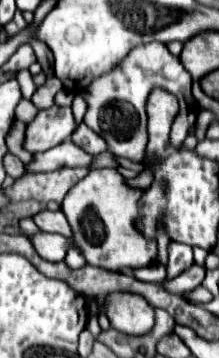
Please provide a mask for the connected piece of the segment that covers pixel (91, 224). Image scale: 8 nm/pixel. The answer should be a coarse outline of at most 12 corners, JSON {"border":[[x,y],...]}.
{"border":[[110,167],[94,169],[62,203],[74,237],[38,233],[40,257],[68,247],[110,271],[146,267],[156,243],[120,229],[130,189]]}

